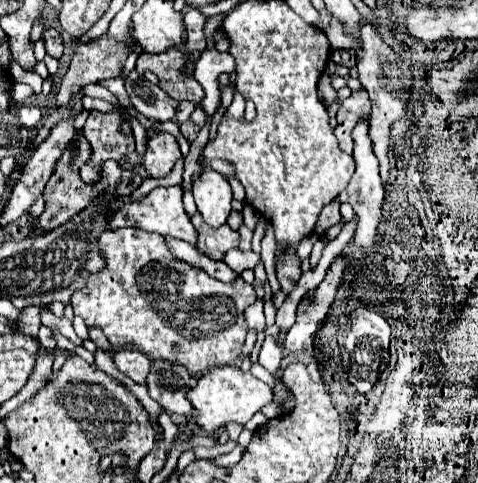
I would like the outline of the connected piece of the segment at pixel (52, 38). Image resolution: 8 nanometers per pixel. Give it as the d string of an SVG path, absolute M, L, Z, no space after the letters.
M47 29L47 31L43 33L43 41L45 41L47 53L59 59L61 53L63 53L63 39L61 39L61 35L59 35L55 29Z

